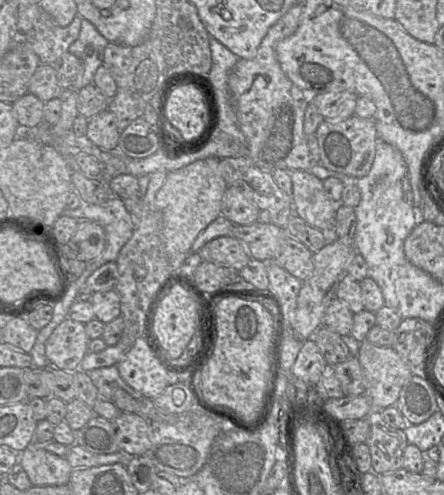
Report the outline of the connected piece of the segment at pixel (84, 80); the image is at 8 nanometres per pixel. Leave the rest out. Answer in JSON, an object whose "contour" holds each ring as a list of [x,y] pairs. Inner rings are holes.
{"contour":[[[82,19],[79,36],[69,47],[69,52],[82,62],[80,74],[73,85],[76,91],[93,83],[97,69],[103,65],[104,50],[108,43],[91,22]]]}

